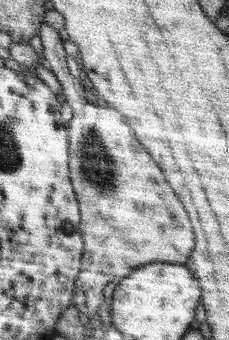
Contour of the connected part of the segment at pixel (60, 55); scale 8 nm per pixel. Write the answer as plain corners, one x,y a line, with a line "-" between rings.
43,20
38,31
42,41
40,57
43,58
56,75
65,94
67,102
73,110
72,118
66,123
68,144
70,144
69,175
74,192
78,194
80,214
80,234
83,240
83,255
81,256
80,273
75,282
73,301
77,309
89,319
97,314
98,306
103,302
103,290
109,282
120,284
123,278
132,273
132,268
140,268
150,262
178,262
186,264
192,248
194,248
194,234
190,226
190,218
178,198
174,196
172,188
164,180
164,174
148,156
148,152
136,140
132,128
128,126
126,118
114,110
90,103
86,99
86,91
80,84
79,77
74,77
66,66
66,52
63,49
63,40
58,30

